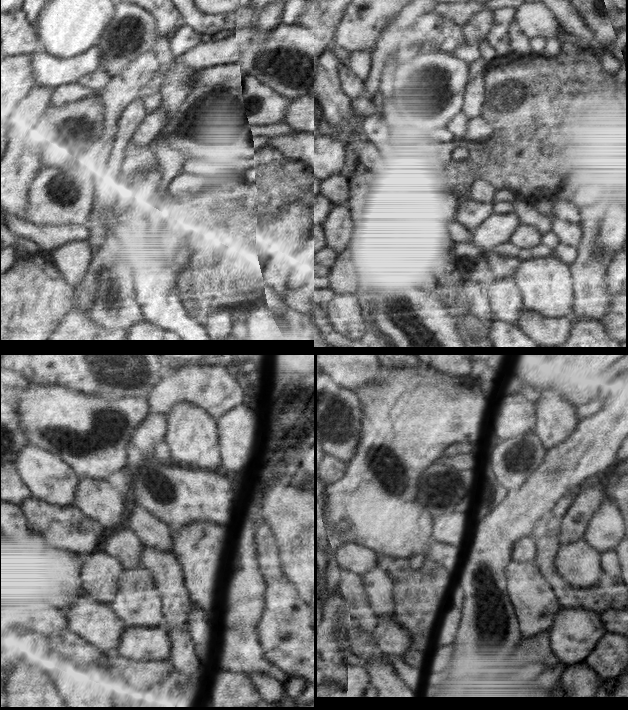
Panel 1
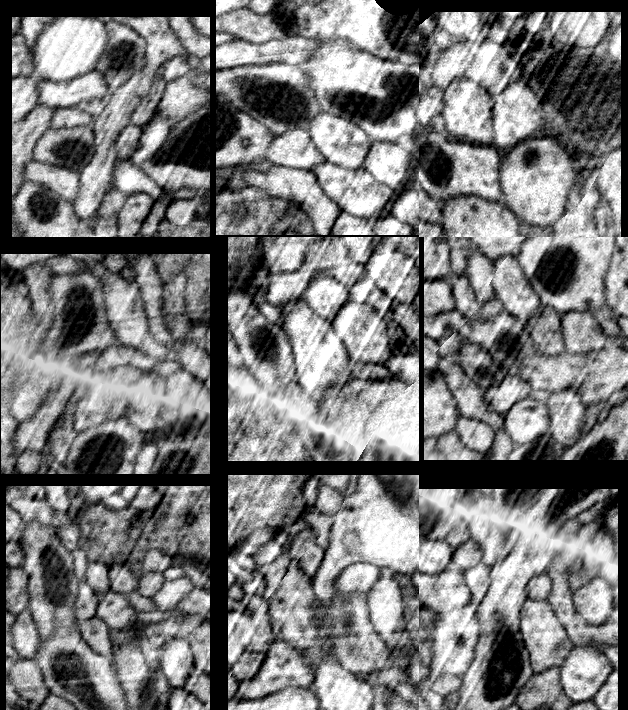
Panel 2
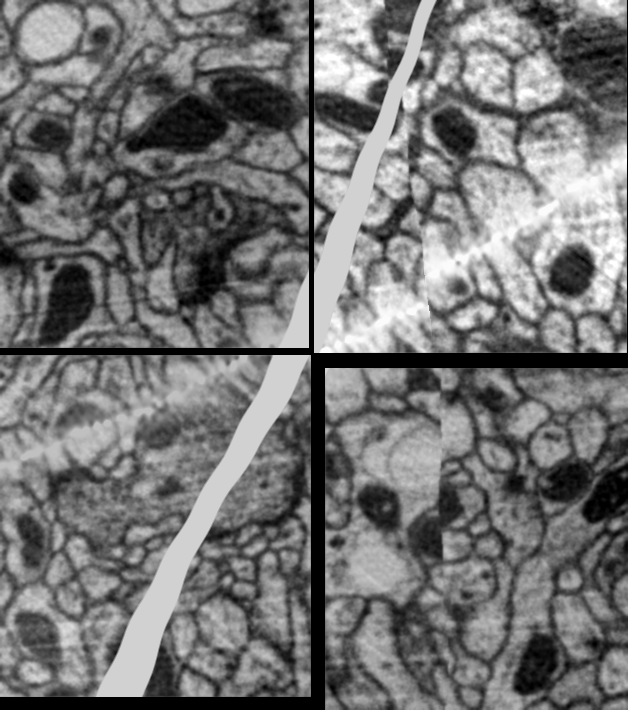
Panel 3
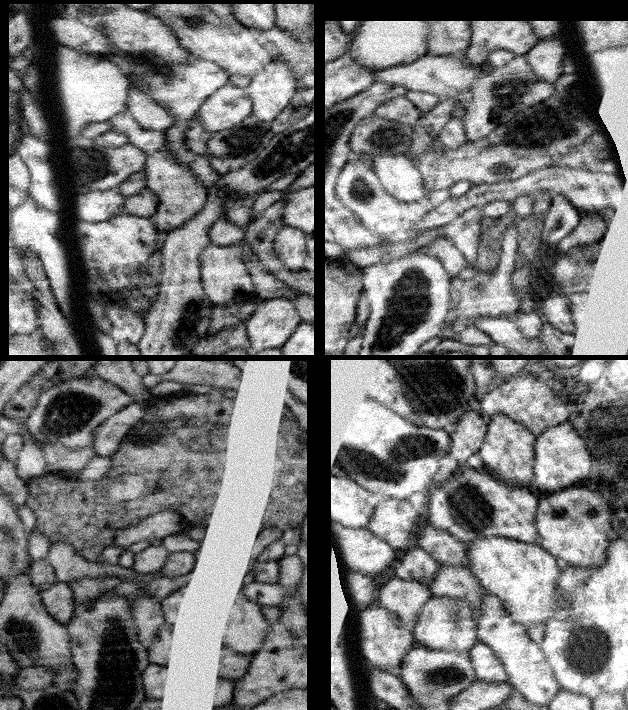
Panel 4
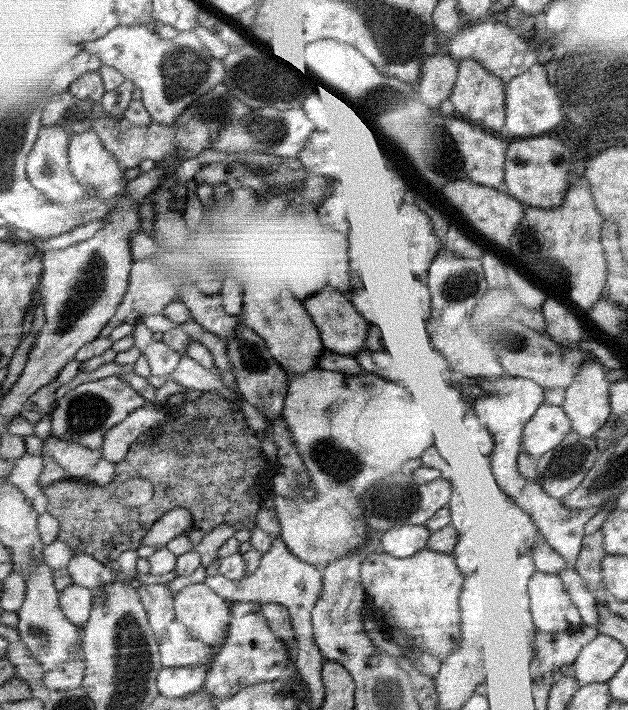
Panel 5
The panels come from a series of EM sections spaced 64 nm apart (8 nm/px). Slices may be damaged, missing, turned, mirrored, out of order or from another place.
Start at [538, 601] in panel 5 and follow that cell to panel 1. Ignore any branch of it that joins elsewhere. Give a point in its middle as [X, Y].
[535, 603]

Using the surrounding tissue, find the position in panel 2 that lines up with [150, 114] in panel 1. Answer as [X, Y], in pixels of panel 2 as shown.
[145, 139]

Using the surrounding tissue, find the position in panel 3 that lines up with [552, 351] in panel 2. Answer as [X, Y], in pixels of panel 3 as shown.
[576, 375]

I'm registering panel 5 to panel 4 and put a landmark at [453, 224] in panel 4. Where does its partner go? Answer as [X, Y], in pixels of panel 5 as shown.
[137, 204]

